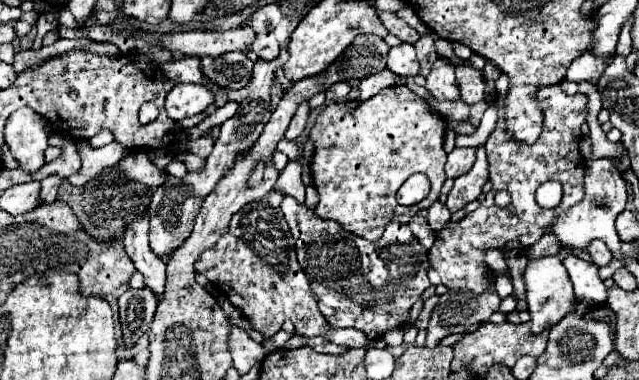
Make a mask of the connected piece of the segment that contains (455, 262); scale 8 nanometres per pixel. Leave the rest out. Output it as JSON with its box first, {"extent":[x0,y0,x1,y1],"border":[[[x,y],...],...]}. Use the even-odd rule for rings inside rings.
{"extent":[429,75,587,293],"border":[[[501,75],[497,81],[497,109],[499,119],[495,131],[489,135],[485,149],[489,159],[489,179],[493,183],[493,193],[505,189],[513,193],[513,203],[507,209],[499,209],[493,203],[493,195],[487,193],[481,207],[469,213],[459,223],[447,223],[429,249],[429,263],[439,273],[441,283],[447,289],[471,289],[473,293],[485,293],[489,283],[493,281],[493,271],[485,263],[483,255],[487,249],[515,249],[515,247],[531,247],[543,233],[547,233],[547,225],[571,205],[577,205],[583,197],[583,175],[585,175],[585,159],[579,153],[581,141],[581,123],[587,117],[587,97],[582,93],[566,95],[560,85],[549,85],[539,91],[539,103],[545,113],[545,127],[541,139],[529,147],[525,143],[517,143],[505,135],[503,121],[503,101],[507,95],[507,75]],[[559,181],[563,183],[563,199],[555,209],[543,209],[535,201],[535,191],[541,183]]]}

